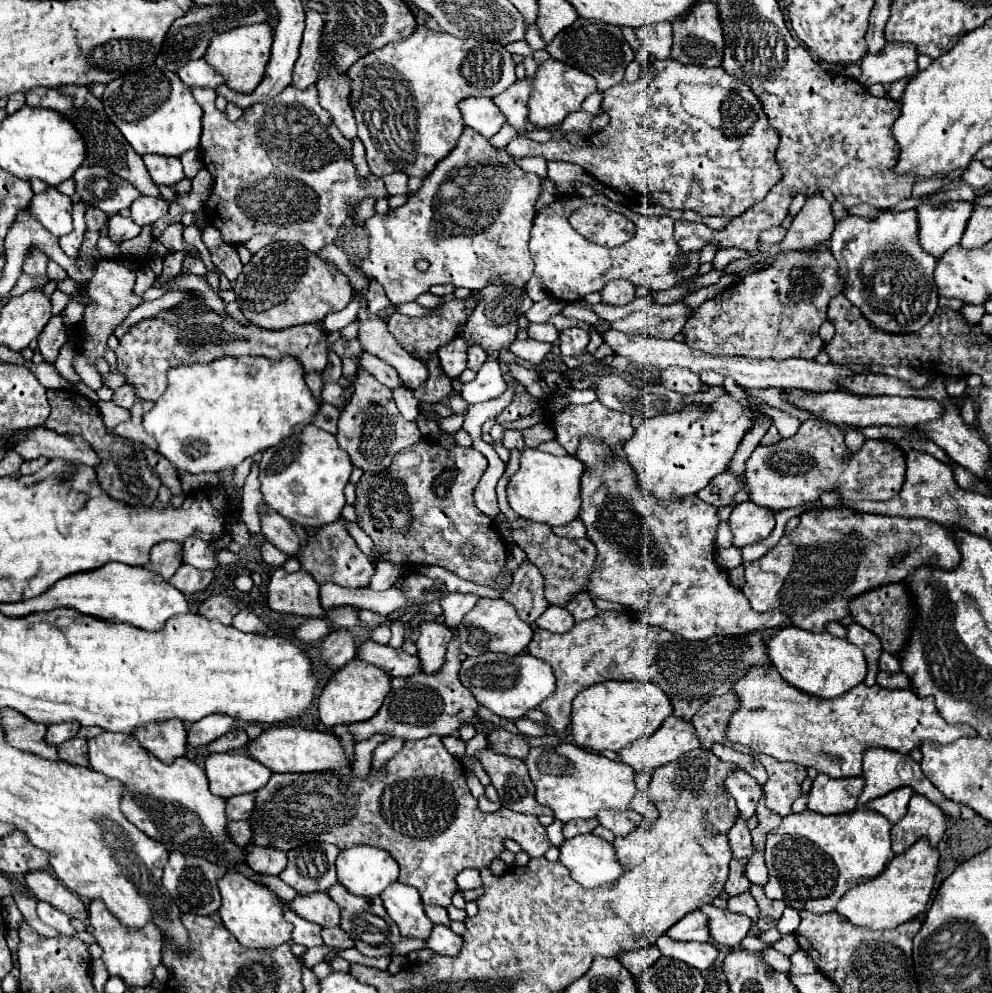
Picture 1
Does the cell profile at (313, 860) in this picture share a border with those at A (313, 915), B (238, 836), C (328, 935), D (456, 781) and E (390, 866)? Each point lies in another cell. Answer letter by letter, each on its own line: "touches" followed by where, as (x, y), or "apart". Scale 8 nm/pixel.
A: touches (312, 893)
B: apart
C: apart
D: touches (315, 842)
E: touches (335, 866)

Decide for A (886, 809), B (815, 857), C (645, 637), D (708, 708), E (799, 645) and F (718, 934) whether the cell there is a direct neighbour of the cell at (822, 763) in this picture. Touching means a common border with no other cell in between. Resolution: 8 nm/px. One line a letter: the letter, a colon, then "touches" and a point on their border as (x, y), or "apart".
A: apart
B: apart
C: touches (747, 671)
D: touches (728, 720)
E: touches (810, 693)
F: apart

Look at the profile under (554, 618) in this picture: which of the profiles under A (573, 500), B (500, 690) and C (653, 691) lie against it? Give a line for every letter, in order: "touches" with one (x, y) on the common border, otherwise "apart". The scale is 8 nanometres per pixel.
A: apart
B: apart
C: apart

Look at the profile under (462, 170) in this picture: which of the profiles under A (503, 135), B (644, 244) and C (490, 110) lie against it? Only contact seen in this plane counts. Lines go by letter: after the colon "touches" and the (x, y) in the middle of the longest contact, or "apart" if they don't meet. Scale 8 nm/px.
A: touches (494, 145)
B: touches (528, 246)
C: touches (477, 132)

